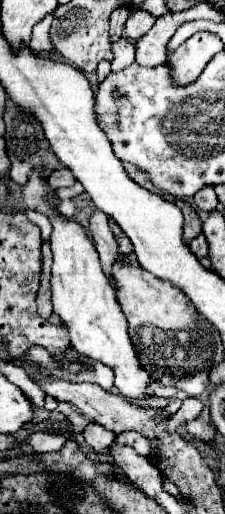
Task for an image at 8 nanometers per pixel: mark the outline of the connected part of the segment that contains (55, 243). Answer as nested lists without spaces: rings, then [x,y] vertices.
[[[29,172],[29,180],[21,186],[21,208],[45,214],[53,226],[53,232],[49,236],[53,252],[53,310],[67,324],[73,348],[79,354],[109,366],[115,372],[117,392],[127,396],[131,402],[141,404],[145,398],[149,398],[147,386],[151,382],[151,376],[147,376],[137,360],[135,348],[127,334],[127,320],[117,302],[117,292],[101,270],[99,256],[95,244],[89,238],[89,232],[79,222],[75,222],[73,218],[65,218],[59,212],[61,200],[57,192],[51,190],[49,180],[43,180],[41,176],[43,172]]]

